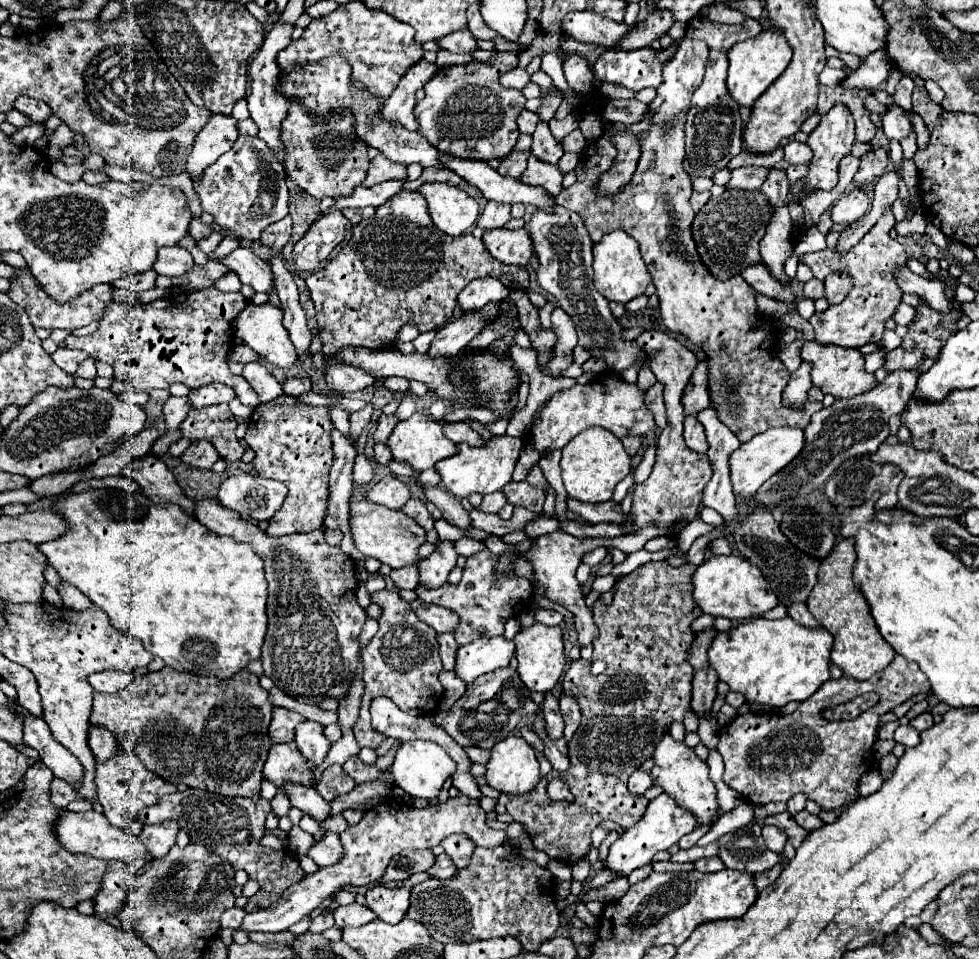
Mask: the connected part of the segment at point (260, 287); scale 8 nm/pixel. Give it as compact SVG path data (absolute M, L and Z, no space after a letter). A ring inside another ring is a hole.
M237 248L231 254L219 258L221 264L225 264L229 270L237 272L239 280L243 284L253 286L255 292L267 292L273 290L273 272L271 264L261 260L257 254L253 254L249 248Z

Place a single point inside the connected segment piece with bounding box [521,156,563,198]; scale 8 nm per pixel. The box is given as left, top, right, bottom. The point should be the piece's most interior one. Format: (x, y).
(538, 173)

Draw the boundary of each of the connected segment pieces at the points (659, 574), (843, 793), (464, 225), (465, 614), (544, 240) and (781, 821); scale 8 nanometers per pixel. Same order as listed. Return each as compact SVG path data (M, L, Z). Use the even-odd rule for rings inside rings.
M649 562L635 572L619 578L615 582L615 596L611 604L603 604L597 600L593 604L593 622L599 628L599 636L593 642L593 660L603 660L607 664L607 670L599 674L597 678L589 676L585 668L569 668L563 678L563 692L573 694L581 706L581 724L569 740L569 772L551 772L549 776L541 778L537 788L525 796L519 796L517 802L509 802L507 794L499 796L499 802L495 806L497 814L511 814L515 822L521 822L527 830L527 834L533 840L533 846L541 852L545 852L553 860L561 860L565 864L575 864L581 858L585 858L591 850L589 834L595 826L599 826L603 820L611 820L621 828L635 826L649 800L645 796L635 796L627 790L629 776L647 760L653 756L655 744L661 740L663 730L671 726L673 720L683 720L683 716L689 710L691 704L691 680L693 680L693 668L685 660L685 652L689 650L691 642L695 640L695 634L691 630L691 622L699 618L703 612L693 604L693 584L689 584L689 576L697 566L683 564L679 568L669 566L663 562ZM549 778L563 778L575 796L573 802L551 802L547 796L547 790L543 786L543 780Z
M895 656L885 670L877 672L877 676L871 676L869 680L855 680L849 676L827 680L815 696L805 700L805 704L799 704L799 708L789 716L767 712L741 714L719 730L717 750L725 760L723 780L751 804L789 800L793 794L803 792L809 800L817 802L821 810L841 810L859 798L857 782L873 764L873 745L881 714L927 692L929 680L925 680L925 674L917 664L903 656ZM867 692L877 692L881 700L857 720L829 722L823 718L825 708L833 708Z
M435 182L423 184L419 192L427 198L433 224L449 236L469 232L479 216L479 204L459 188Z
M489 550L477 552L467 558L467 564L463 568L463 578L459 584L443 584L445 588L437 590L427 590L425 586L417 586L417 594L423 602L433 602L445 608L451 608L453 612L459 614L461 624L455 630L455 640L459 644L469 644L479 636L503 636L503 626L505 622L515 616L515 612L523 612L529 608L533 600L533 586L529 580L519 578L519 576L505 576L497 578L495 576L495 564L497 556L493 556Z
M553 206L553 212L535 210L529 220L529 234L533 238L535 254L539 260L537 284L553 294L557 298L557 304L573 318L579 334L579 344L585 346L593 358L603 358L615 372L637 364L639 358L643 360L643 366L647 366L647 354L635 344L635 340L629 342L621 338L621 324L613 318L609 302L593 286L593 240L589 238L581 216L563 206Z
M767 816L767 818L763 820L763 824L765 824L765 826L771 824L771 826L781 828L781 830L789 836L789 842L791 842L795 848L799 848L799 844L801 844L801 842L805 840L805 836L809 834L805 828L801 828L801 826L795 822L793 816Z

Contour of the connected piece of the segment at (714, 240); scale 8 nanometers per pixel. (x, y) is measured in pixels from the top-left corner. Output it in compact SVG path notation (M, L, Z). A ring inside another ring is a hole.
M725 190L719 198L711 198L695 216L691 224L693 240L705 268L719 280L729 280L737 276L747 266L763 264L759 254L761 236L773 218L773 210L759 190Z

